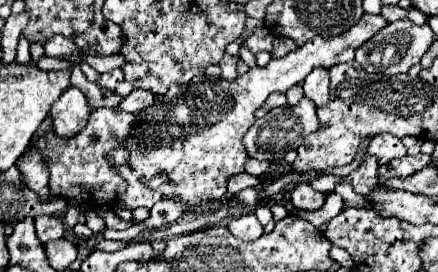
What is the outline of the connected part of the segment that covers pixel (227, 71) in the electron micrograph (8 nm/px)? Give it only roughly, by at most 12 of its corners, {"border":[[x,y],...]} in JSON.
{"border":[[224,54],[220,60],[222,78],[236,78],[238,56]]}

